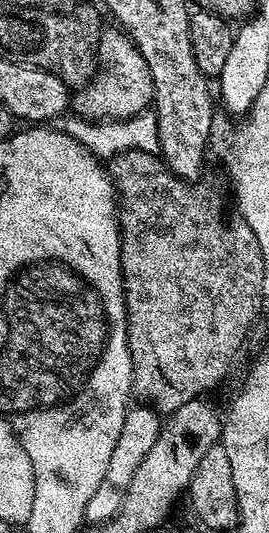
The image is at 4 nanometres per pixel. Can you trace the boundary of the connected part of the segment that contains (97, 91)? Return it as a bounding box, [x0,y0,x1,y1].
[70,30,155,120]

